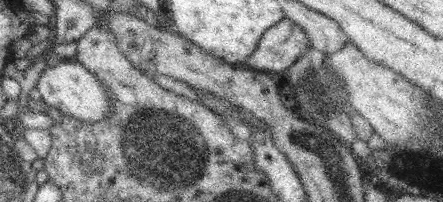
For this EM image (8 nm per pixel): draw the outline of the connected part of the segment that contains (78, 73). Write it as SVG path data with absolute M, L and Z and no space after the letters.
M63 59L54 67L46 67L37 83L43 101L57 108L60 113L83 122L103 120L107 112L111 112L111 101L103 85L78 62Z

